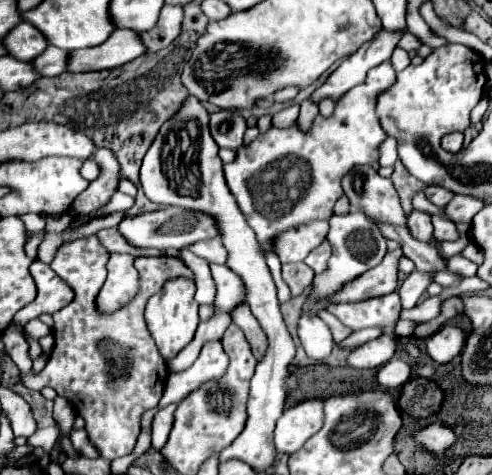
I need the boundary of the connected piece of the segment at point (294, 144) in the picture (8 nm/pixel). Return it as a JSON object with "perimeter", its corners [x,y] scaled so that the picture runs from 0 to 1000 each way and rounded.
{"perimeter":[[[787,126],[762,139],[738,177],[697,198],[669,248],[644,240],[624,278],[608,269],[608,257],[596,257],[587,269],[551,265],[510,303],[486,307],[478,337],[453,349],[461,392],[539,526],[543,560],[567,611],[567,636],[587,632],[591,615],[571,585],[571,552],[555,526],[555,501],[575,493],[575,484],[612,476],[616,467],[669,463],[681,425],[697,413],[697,366],[722,349],[762,345],[770,337],[770,307],[783,299],[787,278],[770,265],[762,215],[774,194],[787,194],[787,185],[803,177],[803,168],[803,147]]]}

